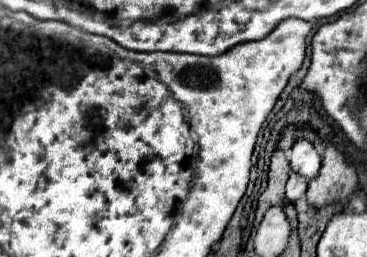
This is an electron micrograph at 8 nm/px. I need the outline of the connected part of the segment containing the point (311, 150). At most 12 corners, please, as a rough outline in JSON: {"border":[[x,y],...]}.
{"border":[[300,139],[286,153],[292,171],[316,177],[322,159],[312,141]]}

